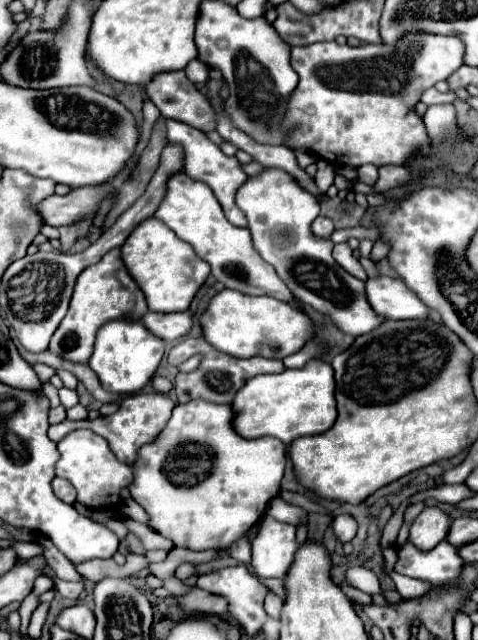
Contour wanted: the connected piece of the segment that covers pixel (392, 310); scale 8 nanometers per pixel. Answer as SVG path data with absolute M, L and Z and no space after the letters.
M375 277L365 281L367 301L383 319L423 319L425 303L397 277Z

